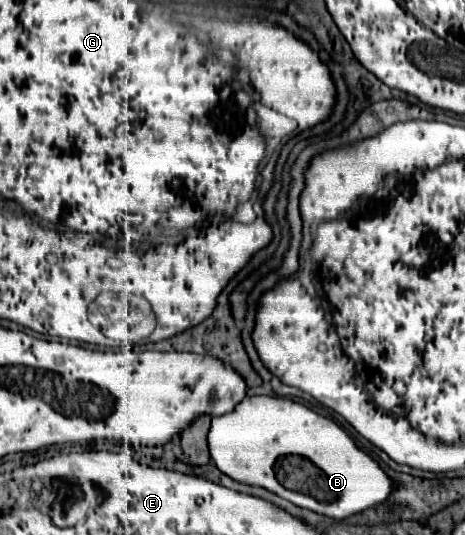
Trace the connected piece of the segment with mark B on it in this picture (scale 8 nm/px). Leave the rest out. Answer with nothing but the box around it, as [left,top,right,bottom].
[207,397,395,519]

